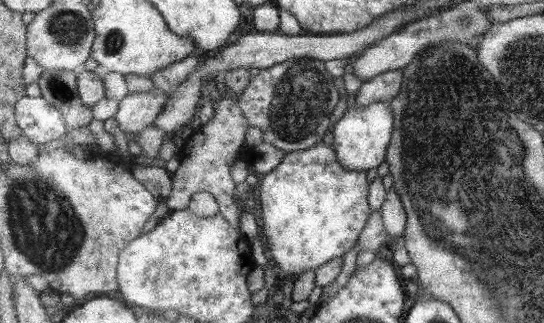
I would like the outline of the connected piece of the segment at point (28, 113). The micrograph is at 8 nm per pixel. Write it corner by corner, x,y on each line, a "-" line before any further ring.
42,96
24,97
18,103
17,123
36,146
62,140
68,133
63,113

